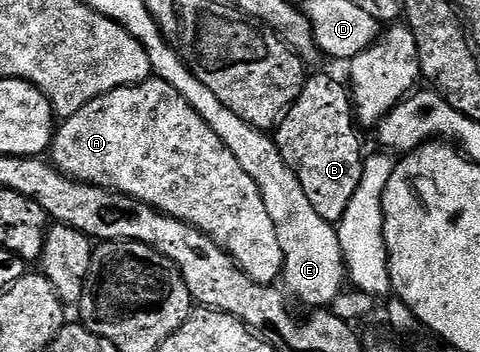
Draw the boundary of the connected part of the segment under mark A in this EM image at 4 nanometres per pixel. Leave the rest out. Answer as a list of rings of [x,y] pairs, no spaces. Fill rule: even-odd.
[[[150,76],[137,86],[115,88],[79,108],[79,112],[56,127],[52,154],[52,165],[62,174],[79,182],[102,186],[104,190],[116,190],[119,194],[138,198],[172,218],[199,228],[233,257],[248,278],[261,286],[276,283],[282,277],[283,248],[279,248],[275,224],[271,216],[267,216],[255,180],[239,168],[239,160],[229,156],[223,140],[211,132],[203,116],[199,116],[199,112],[195,112],[195,108],[191,108],[191,104],[187,104],[187,100],[183,100],[183,96],[179,96],[179,92],[162,78]]]

